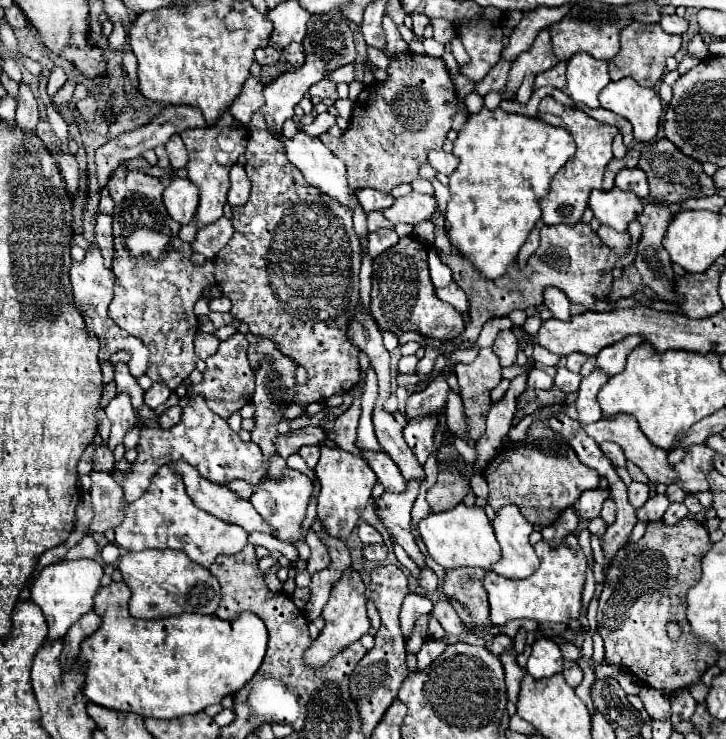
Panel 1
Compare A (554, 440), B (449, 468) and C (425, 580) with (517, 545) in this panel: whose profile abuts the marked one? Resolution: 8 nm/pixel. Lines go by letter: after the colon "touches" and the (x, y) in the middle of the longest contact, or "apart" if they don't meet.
A: touches (519, 512)
B: apart
C: apart

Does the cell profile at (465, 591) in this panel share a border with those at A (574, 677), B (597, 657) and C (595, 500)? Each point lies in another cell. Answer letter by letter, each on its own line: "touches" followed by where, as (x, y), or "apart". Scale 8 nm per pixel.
A: apart
B: apart
C: apart

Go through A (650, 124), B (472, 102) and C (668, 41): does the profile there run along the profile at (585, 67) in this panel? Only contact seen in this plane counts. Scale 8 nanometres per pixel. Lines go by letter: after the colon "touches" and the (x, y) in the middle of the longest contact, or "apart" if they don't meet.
A: touches (600, 92)
B: apart
C: touches (608, 71)

